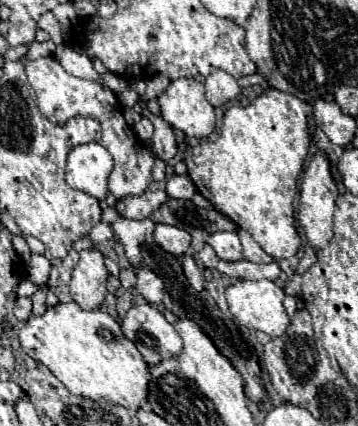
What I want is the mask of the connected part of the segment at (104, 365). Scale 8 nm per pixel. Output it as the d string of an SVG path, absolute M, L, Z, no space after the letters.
M76 302L46 308L44 316L32 316L20 328L24 352L50 368L50 372L76 396L120 404L138 410L148 398L150 366L138 348L122 334L120 324L102 310L82 310Z

